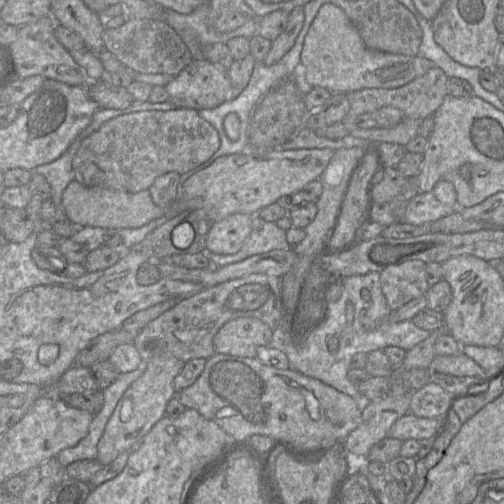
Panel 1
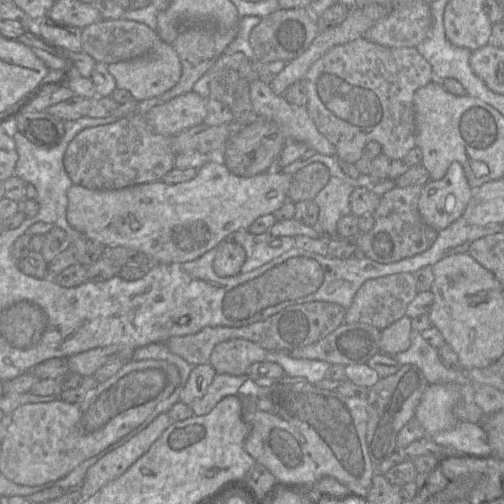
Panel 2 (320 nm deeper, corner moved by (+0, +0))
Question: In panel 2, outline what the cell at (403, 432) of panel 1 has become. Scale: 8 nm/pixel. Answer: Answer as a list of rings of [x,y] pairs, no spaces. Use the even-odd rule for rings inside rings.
[[[458,421],[454,428],[429,437],[436,444],[452,447],[465,455],[484,458],[493,457],[487,435],[480,424]]]

